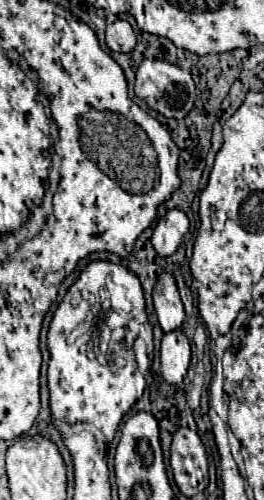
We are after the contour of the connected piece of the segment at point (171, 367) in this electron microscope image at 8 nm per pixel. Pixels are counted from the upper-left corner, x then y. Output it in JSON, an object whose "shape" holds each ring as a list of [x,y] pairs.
{"shape":[[[183,331],[165,333],[161,341],[161,377],[169,385],[177,385],[187,375],[191,361],[191,343]]]}

